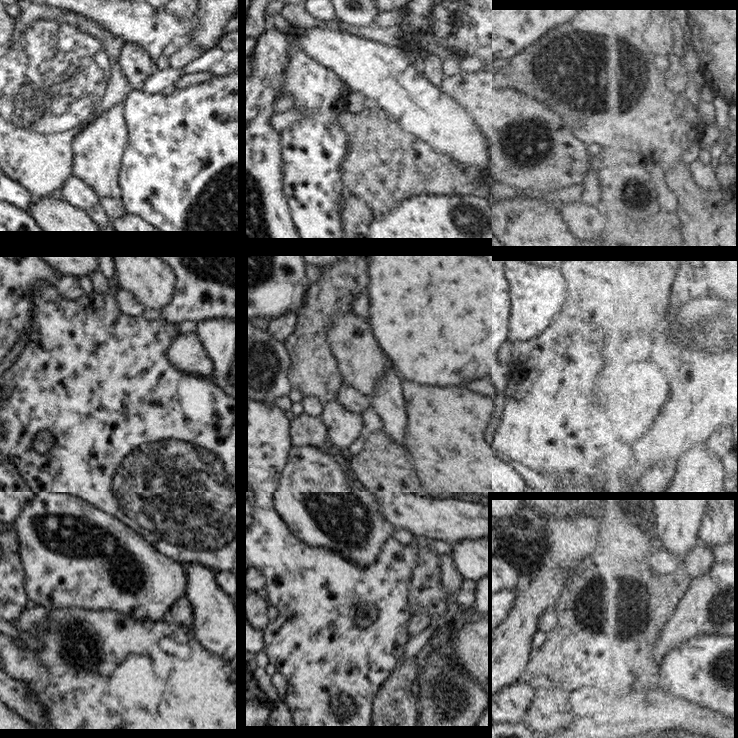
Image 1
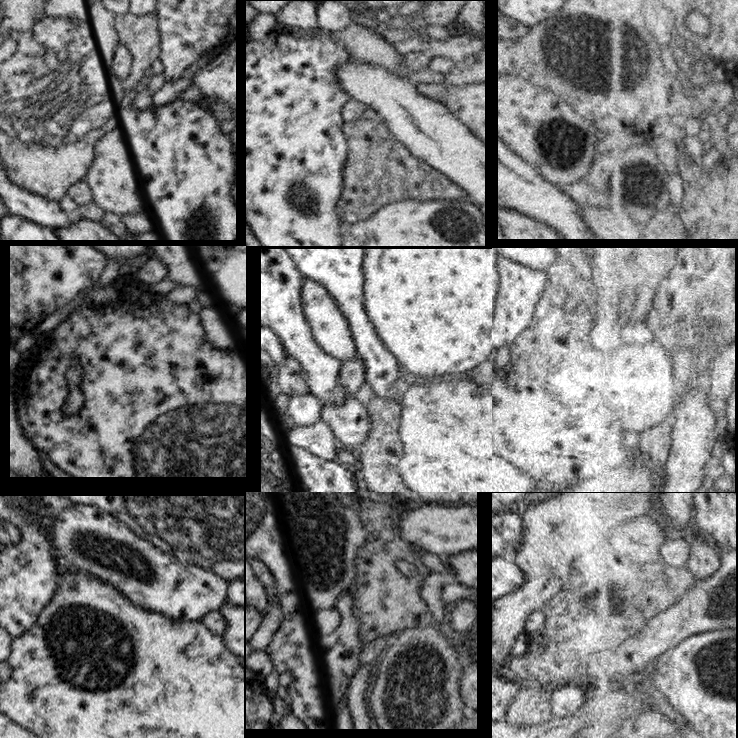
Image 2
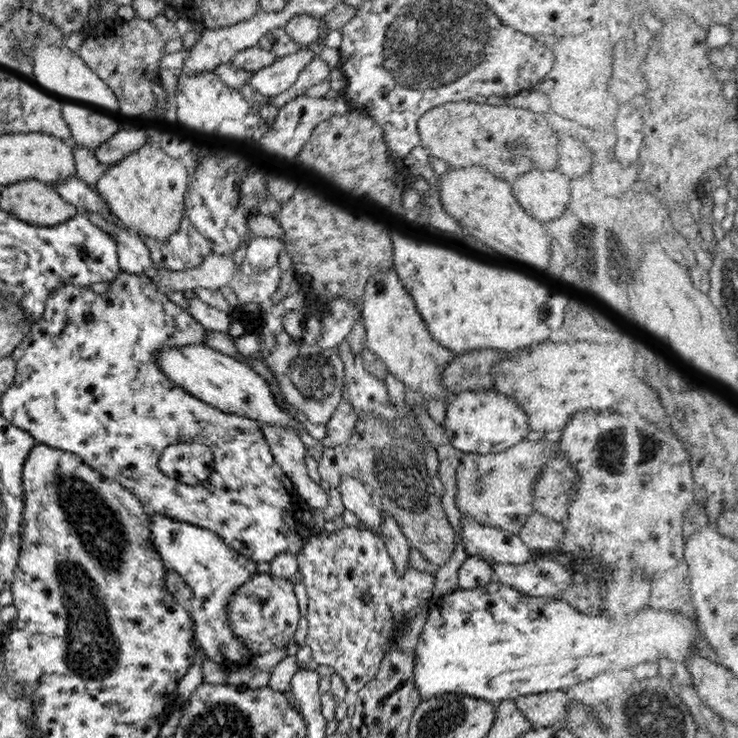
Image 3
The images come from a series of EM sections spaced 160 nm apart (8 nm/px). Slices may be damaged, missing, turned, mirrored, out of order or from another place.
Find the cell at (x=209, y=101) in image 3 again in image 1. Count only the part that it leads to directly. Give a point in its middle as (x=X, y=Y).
(x=198, y=163)

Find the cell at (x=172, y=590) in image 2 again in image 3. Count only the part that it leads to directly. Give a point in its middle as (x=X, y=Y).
(x=94, y=641)

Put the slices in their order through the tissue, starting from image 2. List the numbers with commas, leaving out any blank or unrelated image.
2, 1, 3

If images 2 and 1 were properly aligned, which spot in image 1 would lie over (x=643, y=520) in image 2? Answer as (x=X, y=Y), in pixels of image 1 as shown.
(x=649, y=524)

